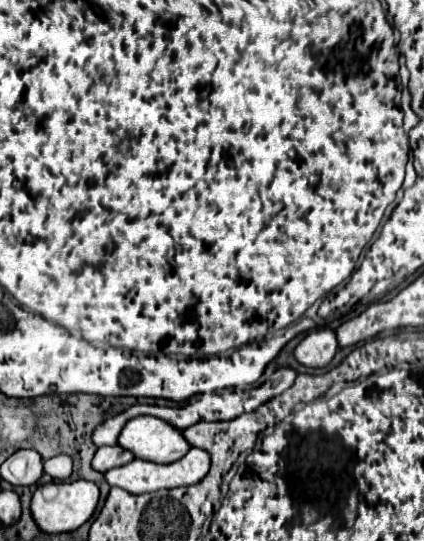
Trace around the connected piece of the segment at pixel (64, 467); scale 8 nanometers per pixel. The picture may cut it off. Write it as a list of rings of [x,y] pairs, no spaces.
[[[56,455],[48,461],[44,461],[44,473],[48,473],[54,479],[68,479],[72,473],[72,459],[68,455]]]

